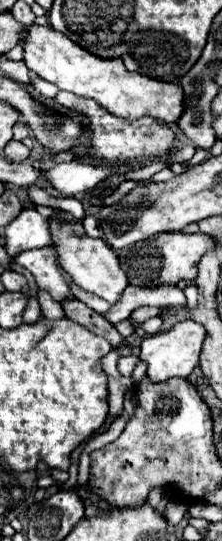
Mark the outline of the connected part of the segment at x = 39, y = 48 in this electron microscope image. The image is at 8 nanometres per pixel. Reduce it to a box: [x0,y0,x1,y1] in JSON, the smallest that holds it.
[21,25,183,123]

